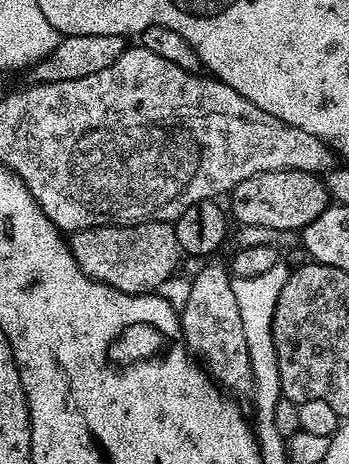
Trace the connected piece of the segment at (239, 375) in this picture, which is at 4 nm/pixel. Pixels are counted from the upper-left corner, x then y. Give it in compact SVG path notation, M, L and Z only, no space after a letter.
M208 267L200 272L188 291L188 304L180 315L182 338L189 352L201 355L208 362L206 371L225 392L253 390L250 353L246 345L246 319L238 313L229 272L220 267Z

